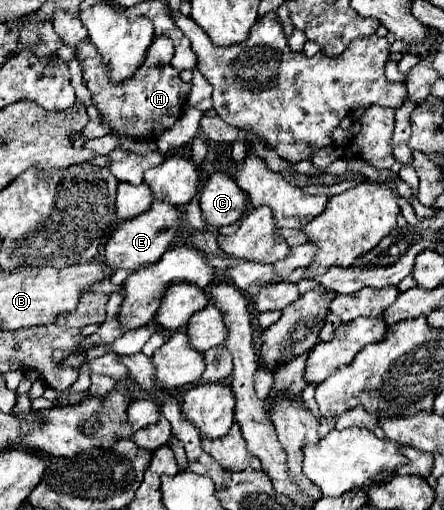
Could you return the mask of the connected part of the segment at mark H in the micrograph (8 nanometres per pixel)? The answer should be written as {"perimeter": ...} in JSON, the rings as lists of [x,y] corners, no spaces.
{"perimeter":[[[154,36],[152,44],[148,46],[146,60],[136,70],[136,74],[124,82],[112,82],[108,78],[108,68],[100,60],[98,50],[88,40],[76,46],[76,56],[82,60],[84,68],[84,84],[92,92],[92,102],[100,112],[102,124],[110,128],[110,134],[132,140],[152,140],[172,128],[172,124],[182,116],[192,90],[192,82],[186,84],[180,80],[178,70],[174,70],[170,64],[172,54],[172,42],[168,38]]]}

